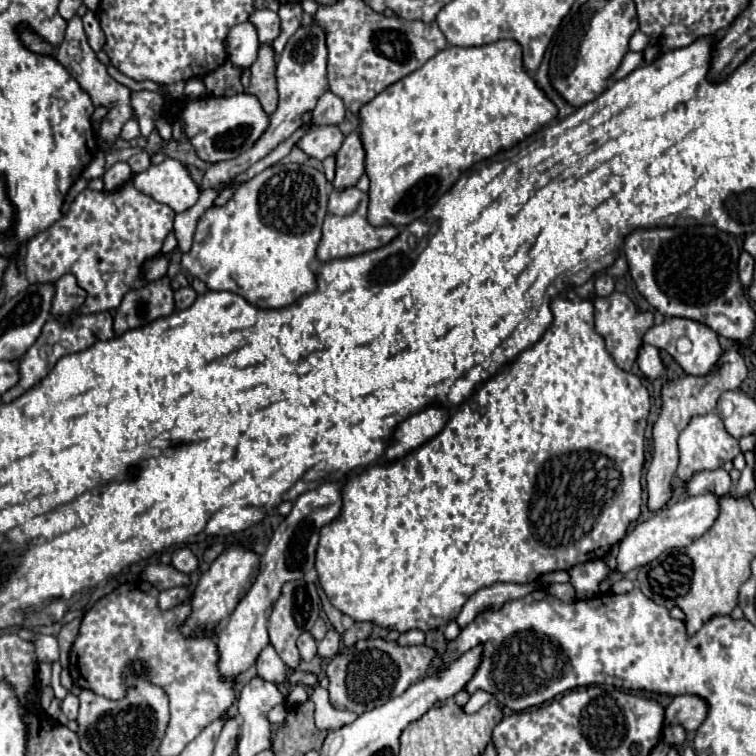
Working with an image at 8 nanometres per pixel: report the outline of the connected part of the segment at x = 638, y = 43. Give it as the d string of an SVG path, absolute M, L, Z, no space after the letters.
M635 31L631 41L629 41L629 49L631 51L643 51L649 45L649 37L643 31Z

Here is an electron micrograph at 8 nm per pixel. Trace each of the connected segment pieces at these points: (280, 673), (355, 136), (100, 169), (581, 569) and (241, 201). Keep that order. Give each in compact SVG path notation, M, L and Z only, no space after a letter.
M267 645L257 657L257 673L259 677L275 685L283 685L287 681L287 665L281 661L281 657L271 645Z
M355 131L345 137L341 149L337 151L337 169L333 187L337 191L353 187L363 173L365 173L365 151L359 139L359 131Z
M99 153L91 163L89 167L83 171L83 177L89 181L89 179L95 179L95 177L101 177L105 173L105 159L103 159L103 153Z
M603 559L587 561L583 565L575 565L569 569L571 575L571 585L577 591L577 599L589 599L599 593L599 583L607 577L609 569Z
M297 163L271 165L265 171L261 171L259 175L255 175L253 179L245 181L241 187L237 187L235 193L231 195L231 199L225 205L213 205L201 215L201 219L197 223L193 247L191 247L189 253L185 253L181 257L181 265L183 265L185 271L189 271L191 275L205 281L205 285L211 291L231 289L231 293L239 293L241 297L247 297L247 301L251 301L251 305L259 305L261 309L281 309L283 305L293 305L299 297L315 291L315 275L311 271L311 263L315 259L317 243L321 239L321 223L323 223L323 217L325 217L325 209L327 209L327 179L325 179L325 173L321 173L321 171L313 169L313 167L307 167L307 165L297 165Z

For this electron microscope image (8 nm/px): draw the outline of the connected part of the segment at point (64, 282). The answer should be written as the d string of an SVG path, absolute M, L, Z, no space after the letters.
M63 275L55 283L55 297L53 297L53 307L51 307L51 317L67 317L67 313L75 313L87 293L77 285L73 275Z

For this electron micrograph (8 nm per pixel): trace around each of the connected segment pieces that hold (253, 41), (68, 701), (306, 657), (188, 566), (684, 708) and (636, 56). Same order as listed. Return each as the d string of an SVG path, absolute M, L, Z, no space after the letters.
M245 21L243 25L235 25L227 37L229 61L239 67L251 67L259 51L259 39L255 33L255 25Z
M69 693L69 695L63 699L61 709L63 709L63 713L67 715L67 719L77 719L77 711L79 711L79 699L77 699L75 695L71 695L71 693Z
M301 633L299 641L297 641L297 647L299 647L299 653L301 653L303 661L311 661L317 655L317 643L313 641L313 637L309 633Z
M183 547L183 549L177 549L173 553L171 565L181 573L193 573L197 569L197 557L191 553L191 549Z
M679 695L665 709L665 725L681 725L685 731L697 731L707 713L707 705L701 697Z
M627 53L625 57L623 57L623 61L621 61L621 65L619 65L619 69L611 75L611 79L609 81L617 81L617 79L623 79L625 75L629 75L633 69L637 69L639 65L641 65L641 61L643 61L643 55L641 53Z

